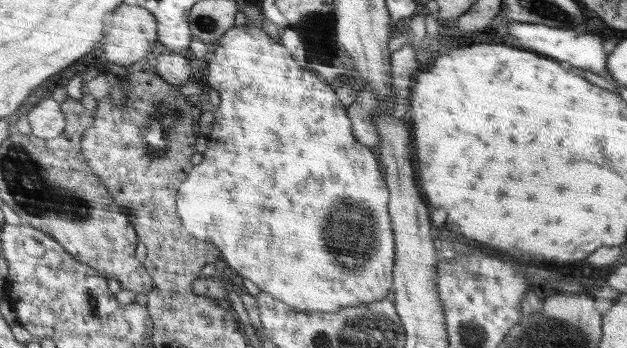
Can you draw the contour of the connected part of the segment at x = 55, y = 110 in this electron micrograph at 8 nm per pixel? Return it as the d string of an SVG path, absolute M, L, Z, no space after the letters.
M53 98L38 102L26 116L32 129L32 134L45 139L53 139L62 134L66 119L61 111L60 103Z

